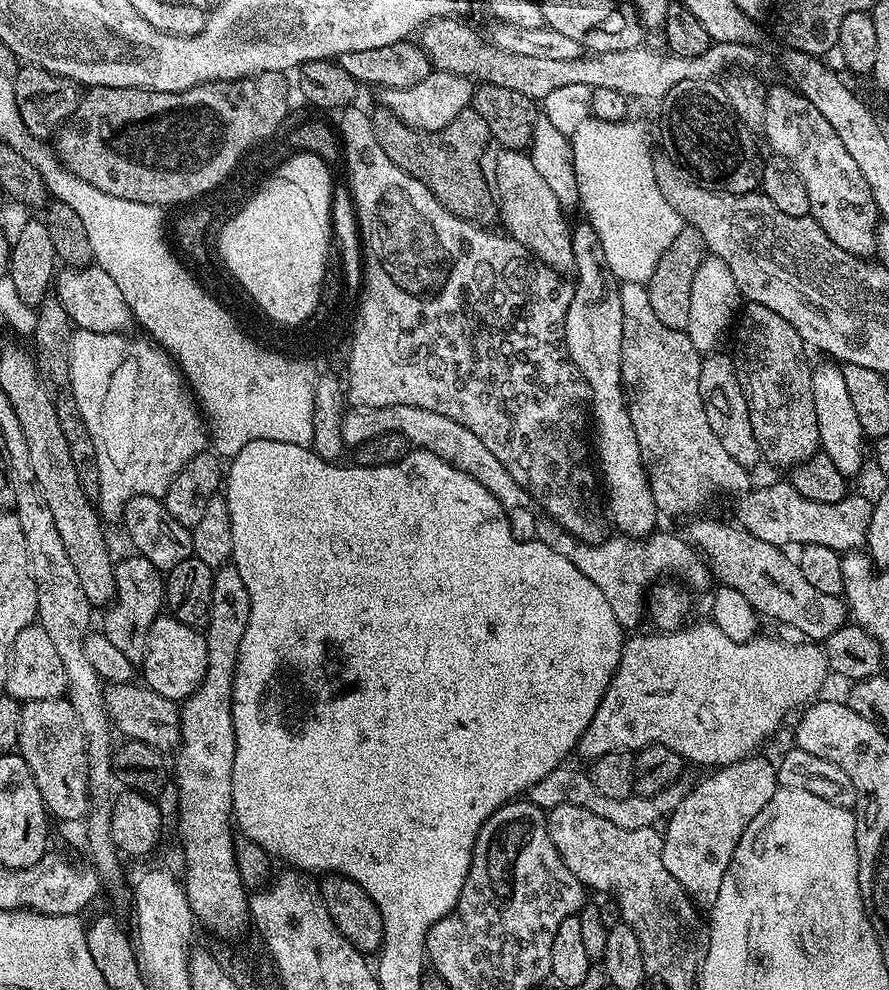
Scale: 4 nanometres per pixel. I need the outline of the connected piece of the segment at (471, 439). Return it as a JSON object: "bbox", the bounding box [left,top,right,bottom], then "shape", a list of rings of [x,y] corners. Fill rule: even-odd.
{"bbox":[341,406,530,509],"shape":[[[352,406],[345,411],[341,430],[345,445],[352,450],[370,438],[378,438],[378,434],[397,432],[407,438],[409,445],[432,452],[447,464],[453,464],[458,470],[482,482],[482,486],[486,486],[486,490],[490,490],[490,494],[498,498],[504,509],[524,508],[530,504],[528,491],[518,486],[514,478],[510,478],[510,470],[506,470],[506,466],[502,466],[502,462],[498,462],[498,458],[494,458],[494,454],[486,450],[482,438],[475,436],[466,426],[454,422],[454,418],[446,418],[446,414],[434,414],[434,410],[422,410],[418,406],[382,406],[381,408]]]}

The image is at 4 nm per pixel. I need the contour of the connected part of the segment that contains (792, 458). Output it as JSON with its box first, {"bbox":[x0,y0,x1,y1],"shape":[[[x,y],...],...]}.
{"bbox":[730,303,821,470],"shape":[[[745,303],[739,309],[735,330],[736,341],[730,355],[738,382],[748,399],[754,442],[758,442],[765,461],[769,460],[776,468],[791,470],[821,451],[809,349],[786,318],[761,304]]]}

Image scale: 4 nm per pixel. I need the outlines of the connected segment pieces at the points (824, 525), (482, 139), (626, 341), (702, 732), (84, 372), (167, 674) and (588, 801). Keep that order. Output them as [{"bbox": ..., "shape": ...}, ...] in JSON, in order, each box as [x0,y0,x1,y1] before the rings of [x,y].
[{"bbox":[735,481,873,552],"shape":[[[791,481],[776,482],[743,493],[738,499],[735,519],[737,523],[779,548],[786,544],[816,544],[828,546],[839,552],[856,552],[867,545],[869,524],[872,521],[873,501],[850,492],[838,503],[818,503],[802,498]]]},{"bbox":[370,106,497,226],"shape":[[[383,106],[371,109],[370,117],[374,138],[378,138],[378,146],[386,150],[386,158],[390,158],[394,166],[422,182],[422,186],[426,186],[426,190],[430,190],[430,194],[434,194],[434,198],[438,198],[438,202],[446,206],[446,210],[481,226],[491,225],[491,220],[497,219],[496,201],[491,187],[482,175],[484,147],[490,144],[489,132],[485,120],[473,107],[464,108],[462,114],[454,118],[454,122],[437,132],[422,132],[419,128],[411,128]]]},{"bbox":[618,283,749,514],"shape":[[[621,283],[618,288],[618,302],[622,306],[620,382],[624,385],[625,393],[630,394],[627,397],[630,422],[634,426],[634,438],[638,438],[638,450],[642,454],[644,472],[648,476],[648,485],[657,509],[661,513],[696,514],[714,492],[739,493],[747,489],[749,469],[734,462],[734,458],[726,454],[722,442],[718,442],[718,434],[714,434],[714,430],[710,430],[710,422],[706,422],[706,410],[702,394],[698,390],[702,359],[700,351],[694,348],[685,331],[670,330],[670,326],[665,326],[654,315],[654,310],[650,307],[650,294],[645,285]]]},{"bbox":[578,622,829,766],"shape":[[[713,622],[706,624],[692,624],[689,628],[681,627],[679,630],[669,631],[667,634],[656,634],[658,636],[636,636],[625,643],[620,661],[616,667],[615,674],[604,692],[602,702],[586,730],[582,734],[578,745],[578,752],[585,756],[585,761],[597,760],[602,754],[611,752],[623,752],[625,750],[639,750],[648,747],[649,744],[661,744],[670,750],[674,750],[683,756],[685,761],[696,764],[712,764],[711,766],[727,766],[738,764],[741,760],[749,759],[752,752],[760,743],[764,736],[772,736],[776,732],[776,727],[784,720],[787,712],[803,709],[813,703],[821,695],[820,687],[824,684],[824,676],[829,675],[828,659],[824,657],[823,647],[817,646],[812,642],[785,642],[783,639],[760,640],[753,638],[748,641],[734,641],[722,634],[722,630]]]},{"bbox":[70,331,206,521],"shape":[[[77,331],[72,338],[70,355],[72,358],[72,389],[76,395],[76,401],[80,407],[82,418],[90,430],[90,438],[94,442],[94,450],[98,458],[98,474],[100,475],[100,494],[98,497],[98,511],[105,521],[119,521],[124,515],[126,502],[135,496],[163,497],[164,491],[170,486],[170,482],[197,454],[206,448],[206,424],[198,411],[197,401],[190,391],[179,367],[171,356],[163,348],[157,346],[151,339],[131,340],[128,334],[109,334],[106,332]]]},{"bbox":[142,614,207,702],"shape":[[[161,614],[154,626],[150,626],[142,665],[143,683],[168,699],[183,702],[190,694],[194,694],[194,690],[198,690],[204,680],[207,653],[203,631],[191,624],[178,622],[171,614]]]},{"bbox":[526,767,690,830],"shape":[[[568,767],[555,768],[553,772],[546,774],[546,778],[534,782],[534,786],[529,788],[526,793],[526,799],[534,806],[545,810],[563,804],[582,806],[582,810],[590,810],[594,814],[598,814],[598,818],[606,818],[606,822],[614,822],[614,826],[622,826],[622,830],[642,830],[643,828],[656,828],[660,819],[661,823],[665,818],[671,816],[674,810],[678,810],[682,798],[686,798],[686,794],[690,791],[687,779],[681,778],[653,796],[633,794],[626,798],[606,798],[606,794],[601,794],[594,787],[594,782],[590,782],[587,771],[575,772],[574,769]]]}]

